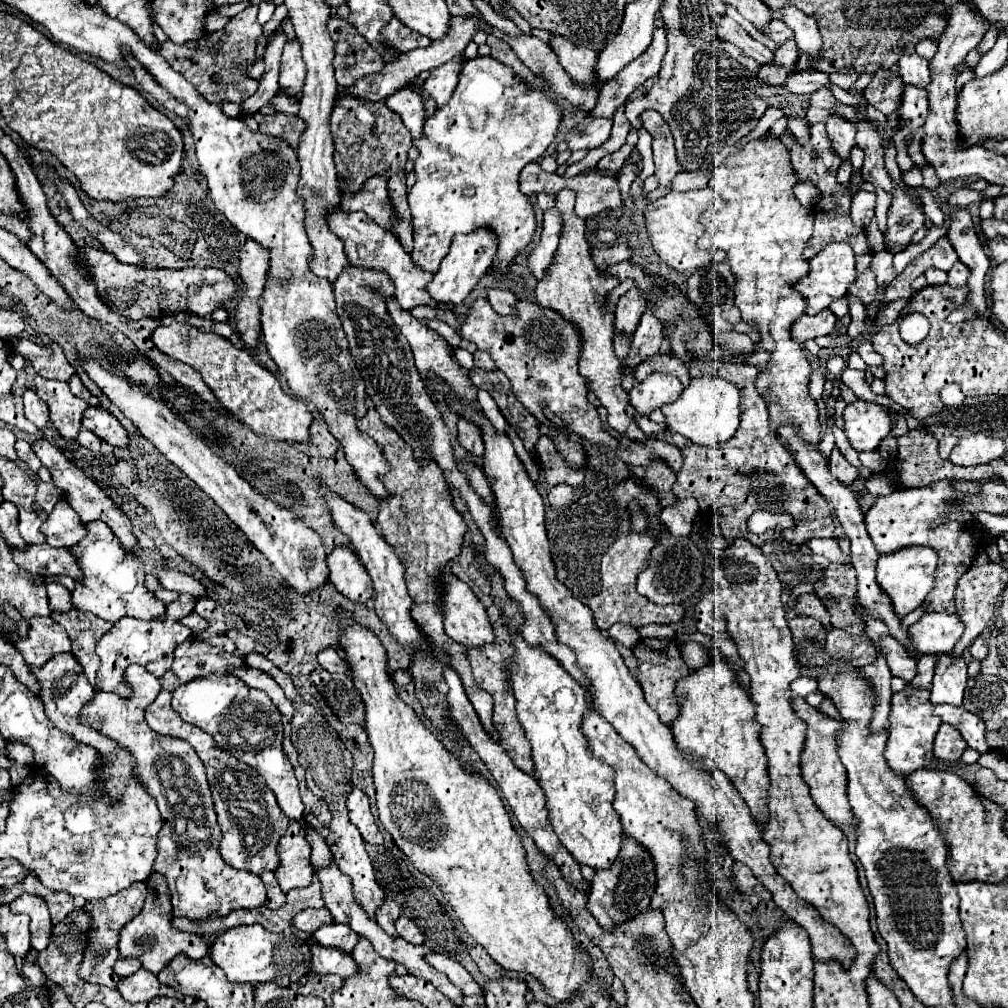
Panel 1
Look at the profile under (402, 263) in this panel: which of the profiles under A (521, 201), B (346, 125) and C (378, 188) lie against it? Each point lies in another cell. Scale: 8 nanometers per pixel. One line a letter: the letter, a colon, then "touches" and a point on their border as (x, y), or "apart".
A: touches (417, 266)
B: touches (400, 243)
C: touches (368, 215)

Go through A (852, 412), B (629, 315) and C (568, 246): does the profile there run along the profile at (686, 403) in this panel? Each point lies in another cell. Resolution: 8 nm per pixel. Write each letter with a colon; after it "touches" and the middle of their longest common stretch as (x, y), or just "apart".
A: apart
B: apart
C: touches (680, 434)

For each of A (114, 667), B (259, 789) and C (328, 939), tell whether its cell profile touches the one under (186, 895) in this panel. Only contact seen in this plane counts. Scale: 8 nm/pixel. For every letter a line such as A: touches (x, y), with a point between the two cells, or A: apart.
A: touches (128, 683)
B: touches (207, 782)
C: apart

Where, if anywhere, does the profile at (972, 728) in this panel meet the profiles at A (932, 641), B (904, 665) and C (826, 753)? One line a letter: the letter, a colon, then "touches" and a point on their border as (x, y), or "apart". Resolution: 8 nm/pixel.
A: apart
B: apart
C: apart

